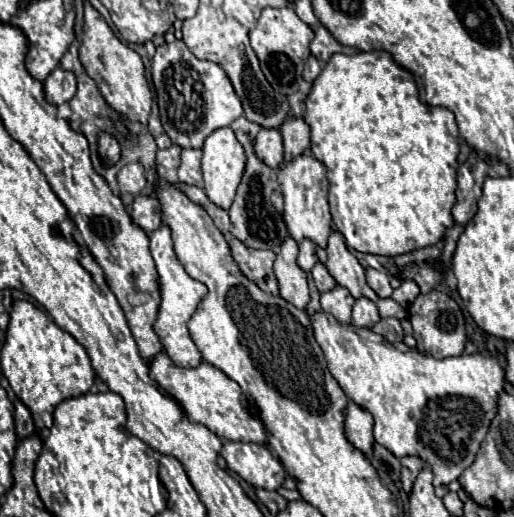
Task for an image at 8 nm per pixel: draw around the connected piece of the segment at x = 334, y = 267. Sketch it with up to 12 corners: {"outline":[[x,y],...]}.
{"outline":[[330,232],[326,268],[354,298],[378,302],[344,236]]}

